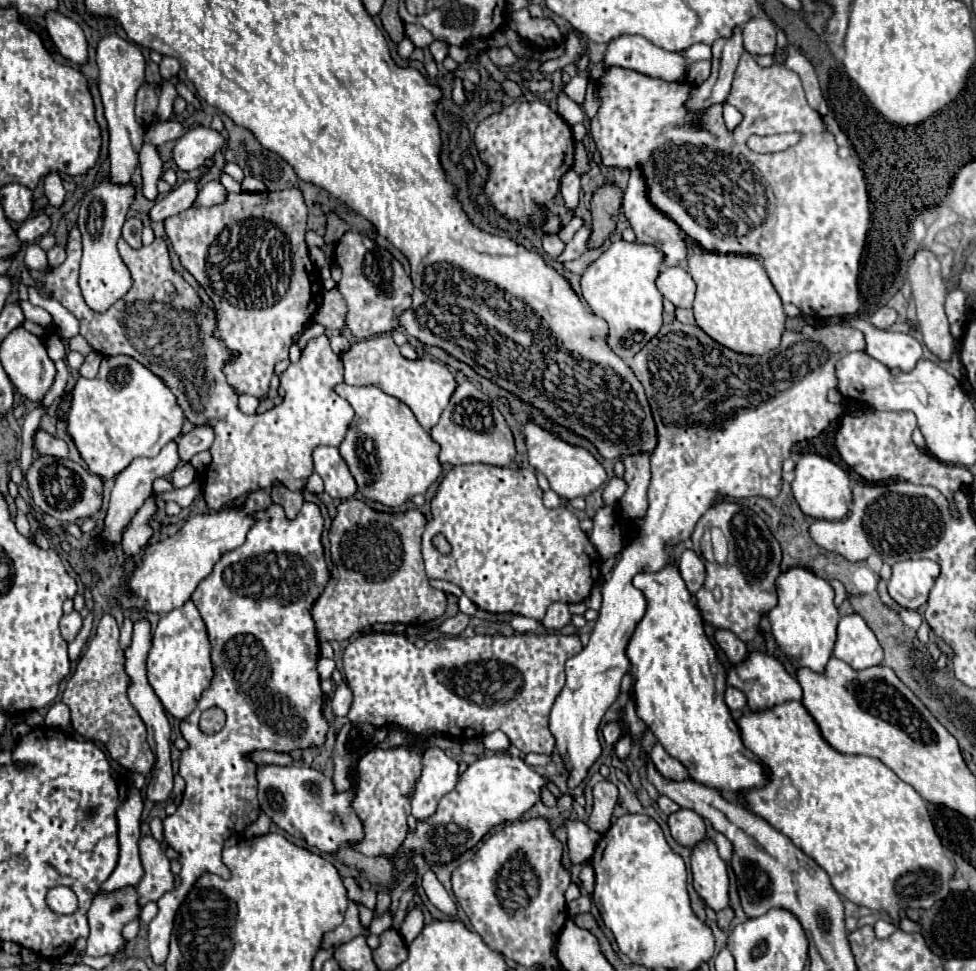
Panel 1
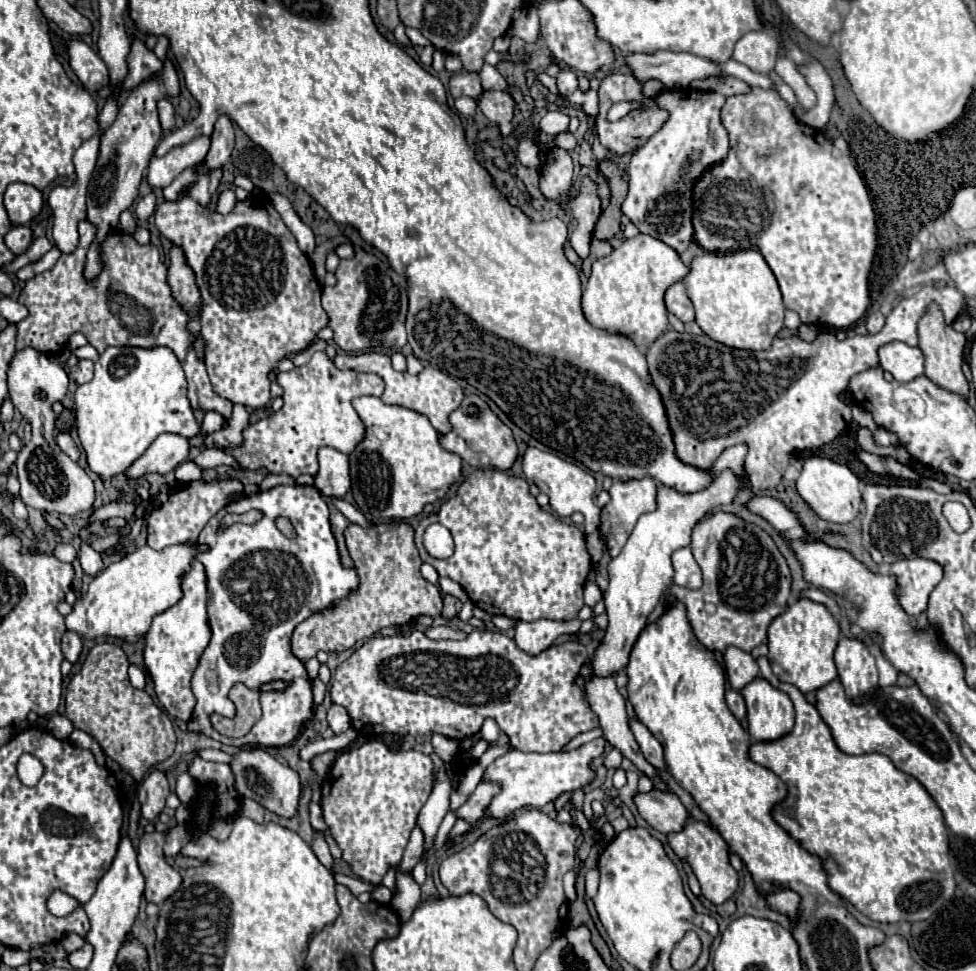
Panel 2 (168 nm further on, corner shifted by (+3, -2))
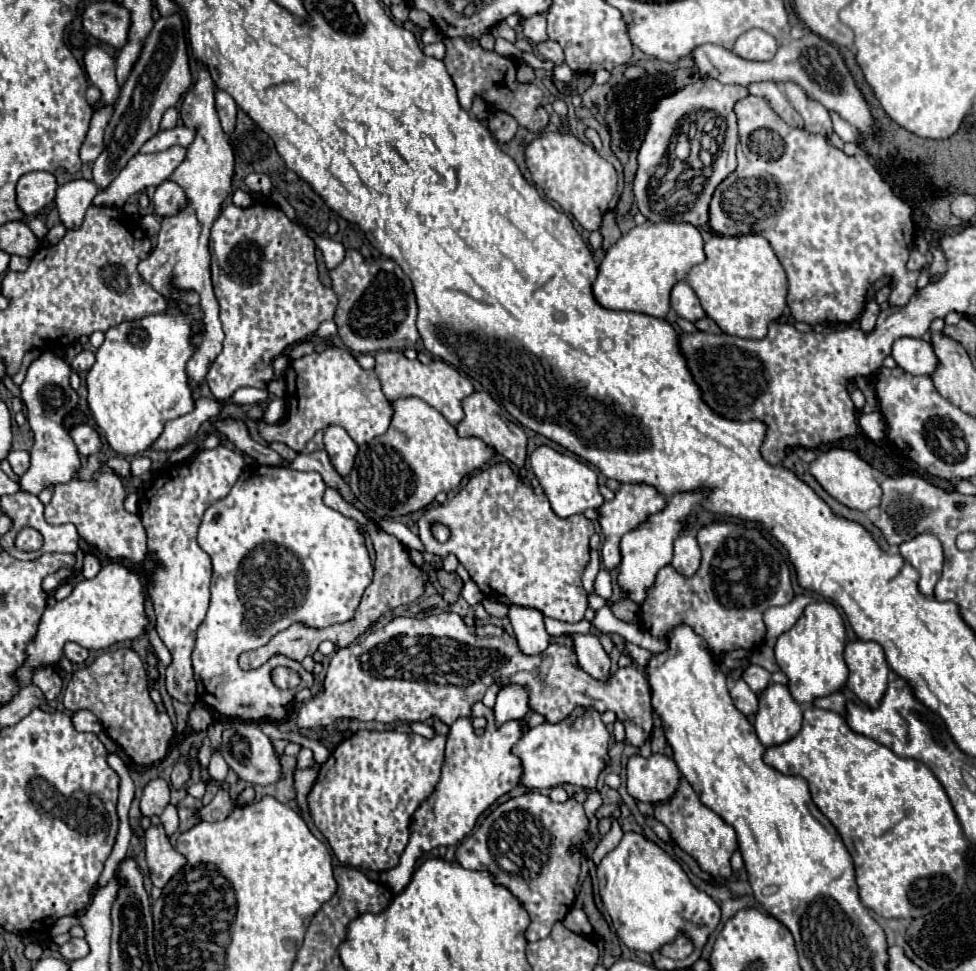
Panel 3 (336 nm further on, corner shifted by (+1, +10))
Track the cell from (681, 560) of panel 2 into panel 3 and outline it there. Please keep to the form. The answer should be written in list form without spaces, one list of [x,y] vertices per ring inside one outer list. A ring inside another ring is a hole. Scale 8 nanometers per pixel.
[[[680,534],[674,540],[674,558],[670,562],[680,574],[692,576],[700,566],[700,546],[694,536]]]

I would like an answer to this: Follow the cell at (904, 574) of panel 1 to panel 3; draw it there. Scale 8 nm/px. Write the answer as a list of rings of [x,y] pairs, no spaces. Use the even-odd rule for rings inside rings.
[[[918,534],[910,542],[900,544],[900,554],[920,572],[920,592],[932,598],[944,564],[940,540],[934,534]]]

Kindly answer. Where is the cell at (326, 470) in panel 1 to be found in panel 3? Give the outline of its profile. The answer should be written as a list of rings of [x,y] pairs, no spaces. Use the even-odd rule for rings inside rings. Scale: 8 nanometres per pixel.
[[[328,426],[328,430],[324,432],[324,446],[336,472],[346,480],[358,452],[358,444],[348,436],[342,426]]]

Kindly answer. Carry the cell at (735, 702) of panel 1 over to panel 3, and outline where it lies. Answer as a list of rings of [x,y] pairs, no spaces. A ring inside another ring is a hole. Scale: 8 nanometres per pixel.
[[[744,680],[734,682],[734,686],[732,686],[732,690],[730,690],[730,696],[732,696],[732,700],[734,700],[734,706],[736,706],[744,716],[756,714],[756,710],[758,710],[758,698],[756,698],[756,694],[750,690],[750,686],[748,686]]]

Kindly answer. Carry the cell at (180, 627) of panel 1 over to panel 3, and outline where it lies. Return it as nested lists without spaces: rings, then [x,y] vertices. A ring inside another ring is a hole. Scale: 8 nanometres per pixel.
[[[226,446],[200,450],[186,462],[174,464],[164,470],[164,474],[158,474],[140,502],[140,518],[148,536],[148,554],[154,562],[150,574],[150,596],[158,622],[156,632],[172,654],[172,664],[166,668],[166,688],[178,702],[196,702],[190,654],[194,650],[196,630],[204,620],[210,602],[212,562],[196,542],[198,526],[206,508],[232,490],[244,466],[242,454],[228,450]]]

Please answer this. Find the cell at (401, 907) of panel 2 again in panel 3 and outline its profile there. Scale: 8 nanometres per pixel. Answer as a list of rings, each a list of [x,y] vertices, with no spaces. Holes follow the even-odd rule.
[[[482,702],[472,706],[472,714],[458,718],[450,726],[450,736],[446,744],[446,758],[442,766],[442,778],[436,790],[418,806],[412,814],[410,840],[400,858],[400,864],[392,870],[380,874],[380,880],[390,886],[394,894],[402,892],[416,868],[416,862],[422,854],[430,852],[434,846],[454,846],[466,834],[472,832],[478,816],[496,802],[502,794],[510,792],[522,778],[520,758],[512,754],[514,744],[524,736],[524,720],[510,720],[502,726],[496,726],[494,710],[486,708]],[[484,716],[488,720],[484,736],[476,736],[472,730],[472,718]]]

